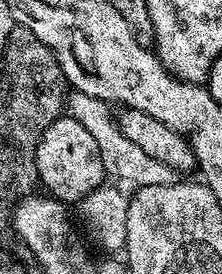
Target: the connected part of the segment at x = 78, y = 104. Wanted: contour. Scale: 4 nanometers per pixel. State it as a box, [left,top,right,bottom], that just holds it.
[65,92,177,188]

